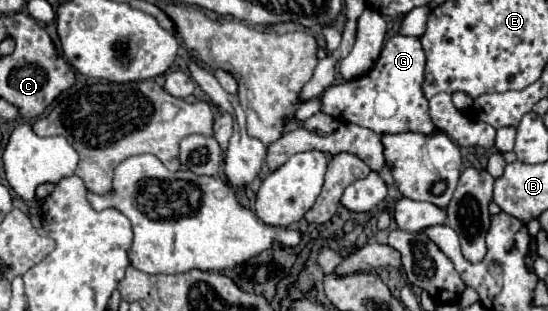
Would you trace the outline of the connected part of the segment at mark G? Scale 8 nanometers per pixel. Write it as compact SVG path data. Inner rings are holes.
M392 36L384 48L380 58L376 60L374 68L350 82L332 84L320 98L320 112L340 118L350 124L358 124L364 128L374 130L376 134L402 134L402 132L420 132L424 136L432 136L436 132L436 126L428 114L428 100L422 94L422 82L424 82L424 50L418 38L414 36ZM378 92L388 92L396 102L396 112L388 118L382 118L376 114L376 98Z

